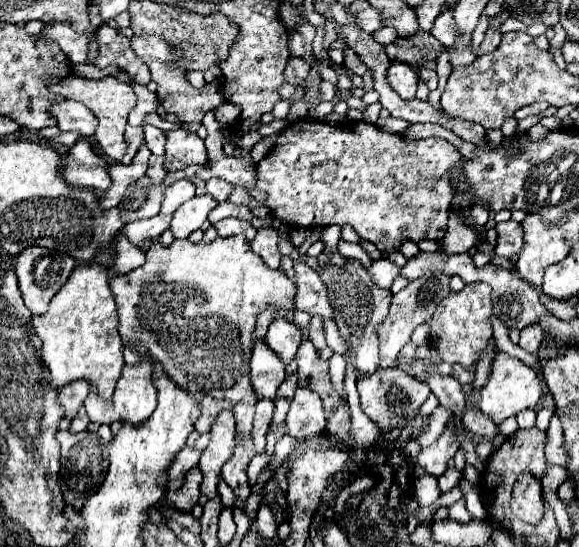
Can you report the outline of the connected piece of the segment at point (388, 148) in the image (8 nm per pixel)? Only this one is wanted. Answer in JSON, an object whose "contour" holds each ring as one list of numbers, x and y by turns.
{"contour":[[299,120,285,128,285,134,277,140,271,154,257,164,255,188,265,194,265,200,259,204,269,208,281,222,299,228,349,224,363,240,373,242,381,252,391,252,403,240,439,240,445,234,447,208,453,200,451,170,461,158,459,150,445,138,407,140,397,134,387,134,373,124,369,126,363,120,339,126,317,120]]}

